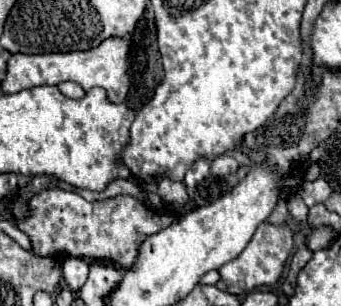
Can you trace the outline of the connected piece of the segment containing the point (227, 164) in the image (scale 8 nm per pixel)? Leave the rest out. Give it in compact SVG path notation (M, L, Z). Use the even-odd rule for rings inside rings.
M217 156L213 162L211 162L211 172L215 176L227 176L231 172L235 172L239 168L237 160L231 158L231 156Z

